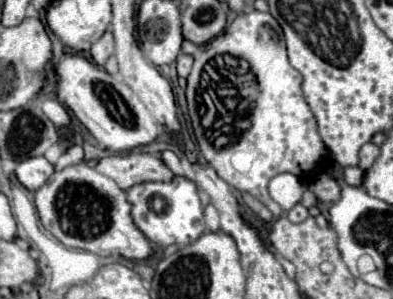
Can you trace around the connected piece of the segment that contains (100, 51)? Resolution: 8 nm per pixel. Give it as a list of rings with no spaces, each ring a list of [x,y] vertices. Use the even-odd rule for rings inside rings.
[[[107,31],[93,47],[91,47],[91,57],[93,57],[93,61],[97,63],[97,65],[103,65],[107,59],[109,59],[109,55],[113,53],[113,35]]]

